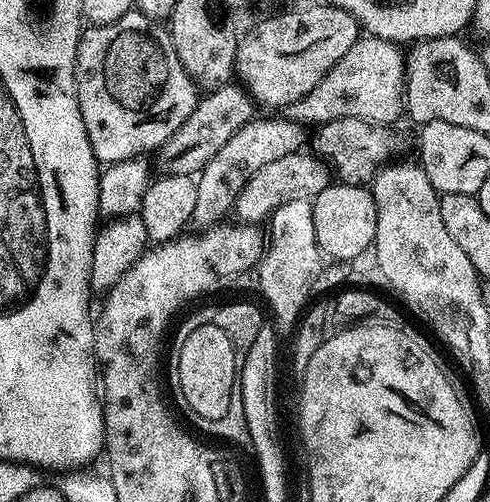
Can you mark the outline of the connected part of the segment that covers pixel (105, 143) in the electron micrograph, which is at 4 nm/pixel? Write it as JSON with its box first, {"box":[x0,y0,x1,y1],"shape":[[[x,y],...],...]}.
{"box":[76,24,198,164],"shape":[[[92,24],[80,35],[80,47],[76,49],[76,95],[78,108],[82,112],[82,124],[86,128],[86,136],[90,140],[90,148],[94,152],[97,163],[111,164],[127,158],[147,155],[147,150],[155,151],[163,146],[170,136],[186,124],[186,120],[196,108],[198,87],[195,79],[186,72],[182,60],[178,60],[178,52],[170,50],[170,72],[168,72],[168,92],[160,96],[160,102],[152,102],[156,106],[114,106],[110,96],[106,94],[100,76],[100,60],[106,50],[106,42],[114,36],[114,30],[104,30],[99,24]]]}

